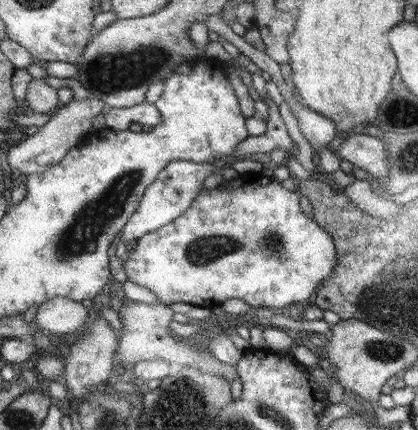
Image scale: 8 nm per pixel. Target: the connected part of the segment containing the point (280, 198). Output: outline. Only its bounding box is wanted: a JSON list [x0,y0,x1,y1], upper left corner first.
[123,172,335,311]

